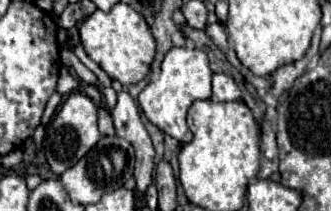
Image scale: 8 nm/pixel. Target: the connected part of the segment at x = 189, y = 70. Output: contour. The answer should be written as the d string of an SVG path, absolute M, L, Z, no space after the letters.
M173 47L169 55L165 55L161 63L161 75L157 81L151 81L141 93L139 93L139 105L145 113L145 117L161 129L165 135L171 135L181 145L189 143L193 139L193 133L189 131L185 123L187 109L197 99L209 99L211 97L211 69L209 69L209 57L203 51L197 49L185 49L185 47Z

